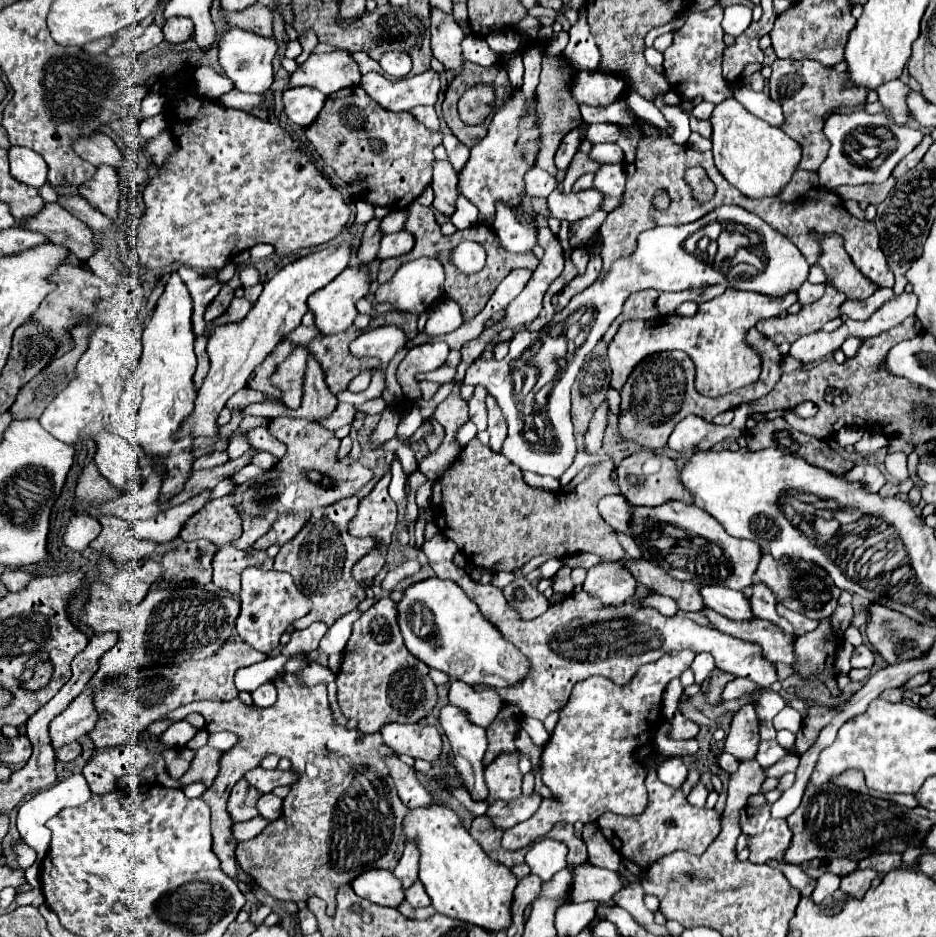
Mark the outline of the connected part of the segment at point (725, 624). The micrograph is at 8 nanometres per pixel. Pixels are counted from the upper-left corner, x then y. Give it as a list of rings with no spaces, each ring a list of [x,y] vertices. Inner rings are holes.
[[[704,608],[702,614],[720,632],[726,632],[744,642],[754,642],[754,644],[762,646],[762,656],[770,664],[778,664],[778,662],[792,664],[794,662],[794,638],[796,636],[784,634],[778,626],[774,626],[766,620],[756,620],[756,618],[750,622],[734,622],[734,620],[728,620],[728,618],[716,614],[710,608]]]

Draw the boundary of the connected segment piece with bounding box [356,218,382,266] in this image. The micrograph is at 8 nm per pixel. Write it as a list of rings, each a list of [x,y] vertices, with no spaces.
[[[372,218],[368,224],[366,224],[366,230],[362,234],[362,242],[360,246],[356,248],[356,258],[362,260],[362,266],[368,266],[374,258],[376,258],[376,252],[378,252],[378,244],[380,244],[380,230],[378,230],[378,224],[380,220],[378,218]]]

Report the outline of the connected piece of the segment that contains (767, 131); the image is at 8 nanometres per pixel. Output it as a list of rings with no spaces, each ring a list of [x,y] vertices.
[[[726,98],[720,102],[714,108],[710,122],[714,164],[732,186],[736,186],[748,198],[778,196],[786,188],[800,164],[802,148],[798,148],[798,142],[794,142],[784,130],[774,128],[750,114],[736,98]]]

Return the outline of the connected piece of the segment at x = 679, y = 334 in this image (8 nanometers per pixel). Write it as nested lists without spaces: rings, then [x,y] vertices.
[[[728,288],[722,296],[700,304],[694,318],[678,314],[652,318],[652,320],[630,320],[622,322],[616,336],[608,344],[608,362],[612,368],[610,386],[620,390],[632,368],[646,356],[664,350],[684,350],[696,364],[696,390],[702,396],[722,396],[736,388],[752,384],[760,374],[760,356],[746,344],[744,336],[748,328],[756,326],[758,320],[778,316],[798,302],[796,292],[784,294],[784,298],[770,298],[766,294],[740,292]]]

